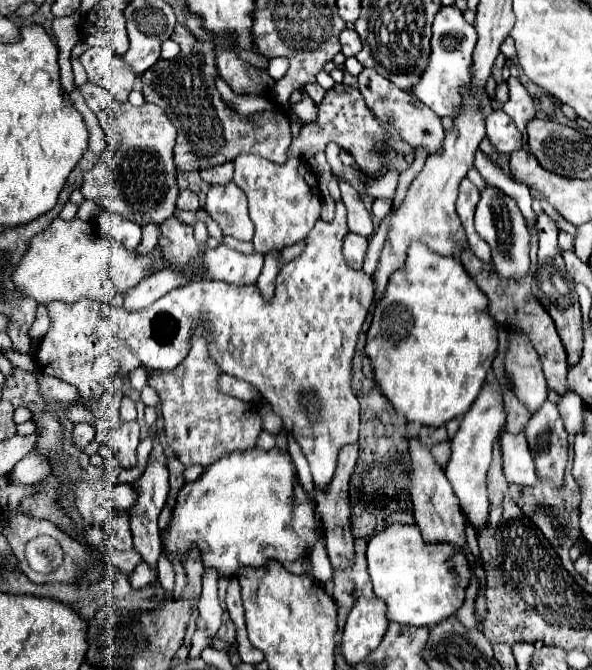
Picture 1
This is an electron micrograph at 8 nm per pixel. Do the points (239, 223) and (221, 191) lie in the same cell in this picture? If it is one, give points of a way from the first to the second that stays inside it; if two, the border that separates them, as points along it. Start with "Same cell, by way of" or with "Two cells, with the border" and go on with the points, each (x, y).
Same cell, by way of (234, 216), (217, 201)

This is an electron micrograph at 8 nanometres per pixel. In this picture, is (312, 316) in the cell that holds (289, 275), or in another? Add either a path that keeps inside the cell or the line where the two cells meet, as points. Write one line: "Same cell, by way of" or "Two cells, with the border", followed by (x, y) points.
Same cell, by way of (296, 296)

